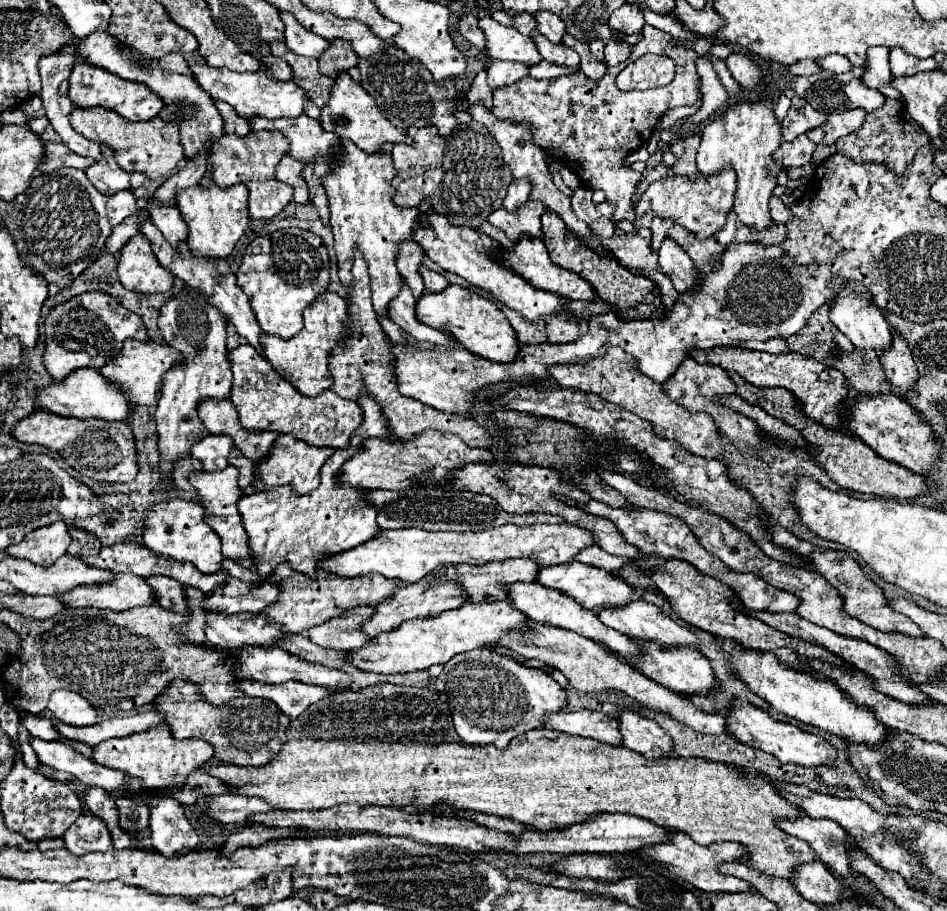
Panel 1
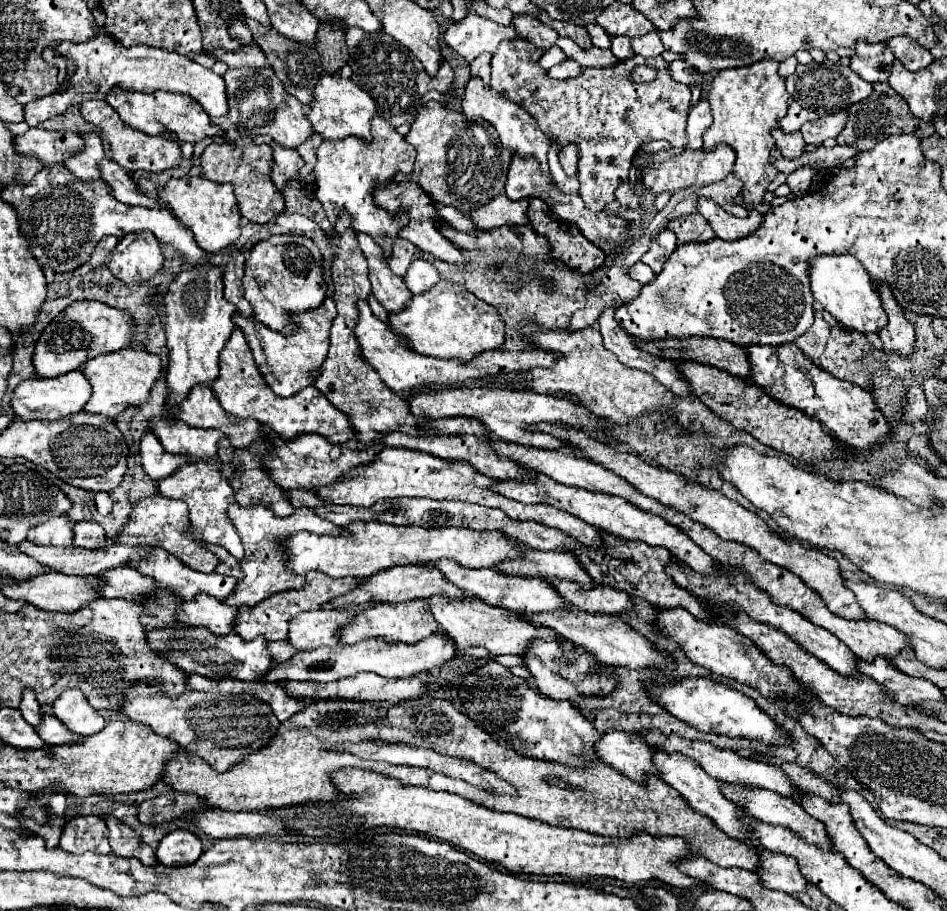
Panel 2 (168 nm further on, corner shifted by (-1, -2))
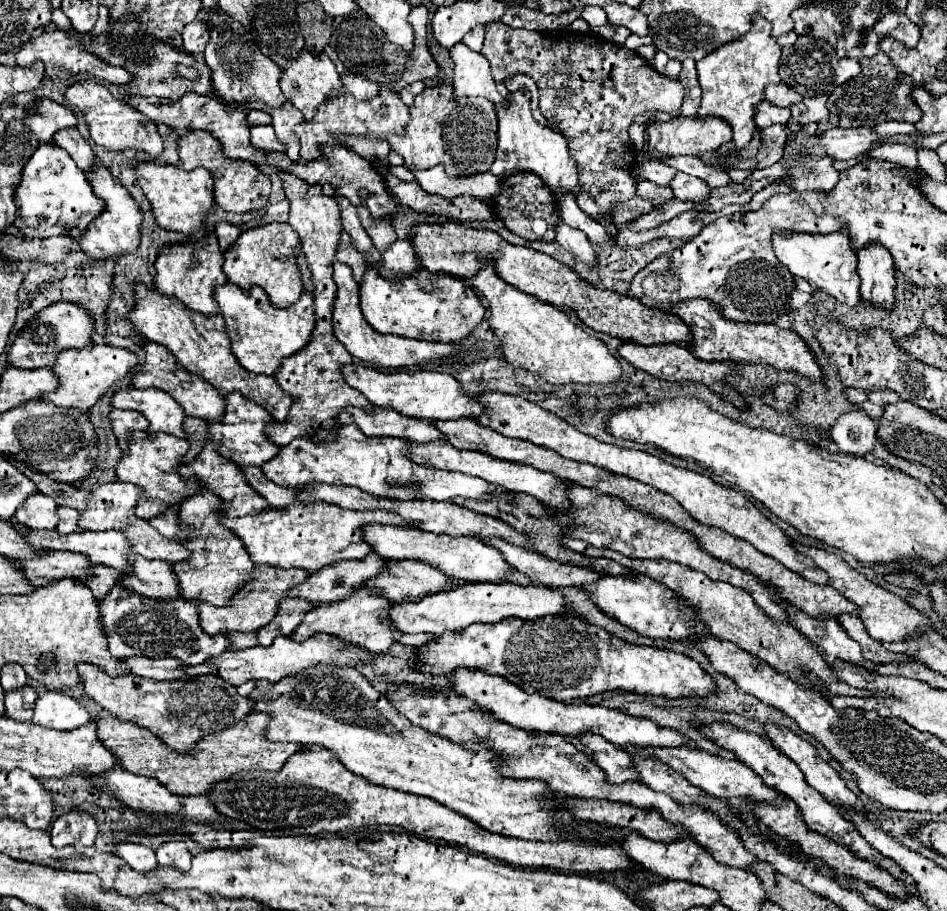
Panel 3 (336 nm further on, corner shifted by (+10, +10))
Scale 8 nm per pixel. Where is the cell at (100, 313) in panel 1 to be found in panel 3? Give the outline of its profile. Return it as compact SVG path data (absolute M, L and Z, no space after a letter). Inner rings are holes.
M50 305L38 313L38 317L30 319L24 329L14 339L12 347L8 349L8 365L18 369L40 369L52 367L56 355L64 349L78 349L90 343L94 333L94 323L88 313L82 313L78 305Z

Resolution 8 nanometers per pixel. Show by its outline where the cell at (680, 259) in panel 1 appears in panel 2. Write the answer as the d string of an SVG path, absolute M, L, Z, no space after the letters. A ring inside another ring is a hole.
M665 229L657 235L657 239L651 243L649 251L641 257L641 261L645 265L649 265L653 269L653 273L659 273L663 263L671 257L673 249L677 247L677 239L675 239L675 233L671 229Z

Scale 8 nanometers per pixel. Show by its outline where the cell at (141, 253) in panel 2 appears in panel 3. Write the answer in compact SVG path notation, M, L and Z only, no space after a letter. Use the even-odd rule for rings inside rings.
M96 157L94 167L86 173L88 183L96 197L100 197L106 207L104 211L86 227L86 229L70 229L66 235L74 237L80 245L80 249L90 257L114 257L120 253L132 253L136 251L140 243L140 223L142 223L142 211L138 203L130 197L130 193L120 185L118 179L112 177L112 173L102 165L102 159Z

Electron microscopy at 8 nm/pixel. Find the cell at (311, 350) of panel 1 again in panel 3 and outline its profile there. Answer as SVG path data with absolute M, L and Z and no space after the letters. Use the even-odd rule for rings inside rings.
M224 283L214 289L214 299L226 323L226 335L232 345L232 355L250 373L274 375L280 361L288 355L294 355L298 349L302 349L314 329L312 293L304 293L290 307L276 309L274 305L270 305L262 287L254 285L250 293L244 293L238 285Z

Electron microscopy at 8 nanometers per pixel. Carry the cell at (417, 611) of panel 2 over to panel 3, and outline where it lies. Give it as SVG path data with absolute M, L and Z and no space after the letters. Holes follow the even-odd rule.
M358 591L352 597L338 601L338 603L328 603L328 605L316 605L306 613L302 619L300 627L290 635L294 641L306 641L308 637L316 633L326 633L338 637L346 645L356 645L362 647L370 653L384 653L388 647L402 637L402 633L390 629L390 621L386 621L386 609L390 607L390 601L386 601L380 595L370 595L368 591Z

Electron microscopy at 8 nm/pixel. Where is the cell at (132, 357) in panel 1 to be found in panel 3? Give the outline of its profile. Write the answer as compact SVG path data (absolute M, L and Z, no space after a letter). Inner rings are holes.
M86 345L82 349L62 351L52 365L54 375L58 377L58 387L50 393L44 393L42 399L58 407L76 407L80 411L88 411L112 385L116 385L128 371L132 371L136 363L138 359L134 353L110 345Z

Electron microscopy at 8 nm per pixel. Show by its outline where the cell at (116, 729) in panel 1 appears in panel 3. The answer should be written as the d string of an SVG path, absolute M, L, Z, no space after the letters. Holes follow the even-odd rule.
M30 685L8 691L4 695L6 717L14 717L16 721L30 721L34 701L36 701L36 691Z

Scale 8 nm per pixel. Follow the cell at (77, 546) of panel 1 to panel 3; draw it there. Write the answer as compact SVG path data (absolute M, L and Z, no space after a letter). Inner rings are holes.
M58 507L56 513L58 513L58 525L56 525L56 531L58 533L68 535L68 533L78 531L78 511L76 509Z

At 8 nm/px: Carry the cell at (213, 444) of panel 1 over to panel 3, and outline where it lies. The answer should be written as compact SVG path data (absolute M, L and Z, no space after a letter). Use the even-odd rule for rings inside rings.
M124 387L114 393L110 403L112 407L118 407L118 409L134 409L142 413L148 419L152 433L170 433L182 439L186 437L182 429L184 413L180 405L168 397L166 391L160 391L154 387L150 389Z

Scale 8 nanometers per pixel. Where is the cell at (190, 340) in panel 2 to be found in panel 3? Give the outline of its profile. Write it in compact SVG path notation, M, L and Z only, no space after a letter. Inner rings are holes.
M206 235L204 241L200 243L176 243L162 247L158 251L158 259L154 263L156 267L156 279L154 287L166 295L178 297L188 309L200 311L204 315L214 315L218 313L218 305L214 301L214 289L218 283L226 283L226 275L222 271L224 257L218 249L216 235Z

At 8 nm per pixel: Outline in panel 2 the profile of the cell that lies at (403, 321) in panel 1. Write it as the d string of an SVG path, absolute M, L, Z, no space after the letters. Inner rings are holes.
M357 235L359 247L369 263L369 279L373 285L373 297L387 309L387 313L399 313L411 301L413 293L405 285L403 277L391 273L385 261L381 261L381 249L373 243L371 237Z

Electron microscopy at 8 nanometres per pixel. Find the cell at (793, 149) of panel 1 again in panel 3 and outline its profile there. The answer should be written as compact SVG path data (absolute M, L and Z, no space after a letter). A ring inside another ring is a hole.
M762 101L760 105L756 105L754 123L758 129L766 129L774 123L788 123L788 119L790 119L790 109L786 107L778 107L768 101Z

